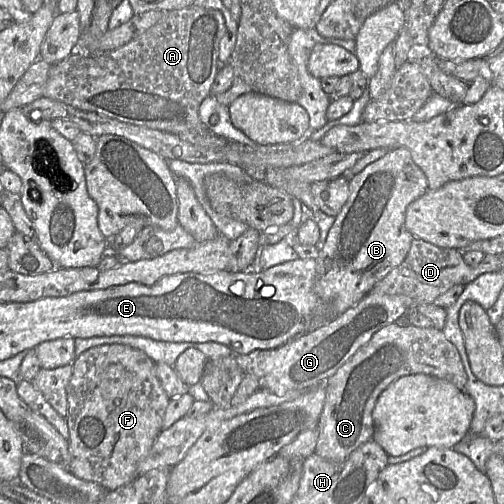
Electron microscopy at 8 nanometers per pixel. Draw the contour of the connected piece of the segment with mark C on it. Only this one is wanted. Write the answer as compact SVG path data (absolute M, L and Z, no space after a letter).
M397 323L378 330L326 380L326 398L316 427L318 439L314 453L331 462L344 462L361 445L373 440L372 412L380 394L399 378L420 373L445 379L466 391L468 377L460 354L443 330Z

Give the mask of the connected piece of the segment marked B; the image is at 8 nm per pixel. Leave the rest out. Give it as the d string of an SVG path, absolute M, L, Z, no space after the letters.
M397 147L388 151L387 154L368 164L359 173L350 175L349 196L339 214L336 216L335 221L327 234L324 244L320 247L319 256L316 259L314 290L319 300L319 309L316 313L317 323L323 324L323 322L327 322L330 319L341 315L347 309L357 304L372 290L376 283L382 280L392 269L399 266L404 261L414 239L414 236L410 234L405 227L406 209L410 203L422 196L427 190L428 183L424 172L415 164L410 151L405 147Z

